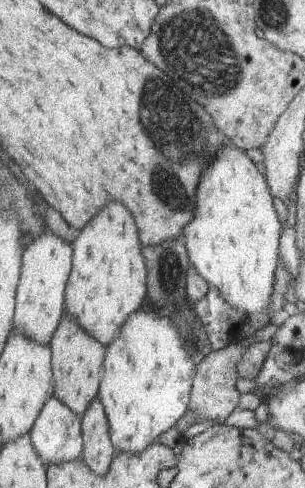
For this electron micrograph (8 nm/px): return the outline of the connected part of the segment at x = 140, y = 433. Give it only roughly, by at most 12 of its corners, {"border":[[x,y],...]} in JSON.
{"border":[[149,302],[108,346],[99,397],[136,455],[190,410],[199,358]]}

